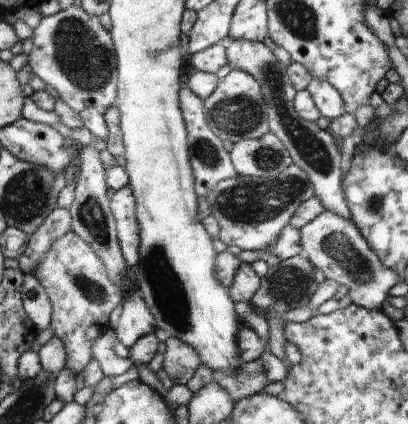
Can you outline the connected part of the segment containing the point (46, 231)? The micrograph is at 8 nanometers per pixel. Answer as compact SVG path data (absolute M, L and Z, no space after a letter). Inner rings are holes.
M58 207L53 210L39 229L28 238L24 254L18 259L23 274L32 274L36 265L49 251L55 240L61 239L72 226L70 210Z

